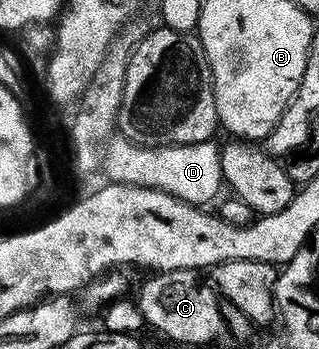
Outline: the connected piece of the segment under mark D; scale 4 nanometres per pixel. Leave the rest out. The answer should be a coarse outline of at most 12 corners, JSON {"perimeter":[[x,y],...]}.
{"perimeter":[[114,137],[106,179],[197,204],[223,186],[217,142]]}

